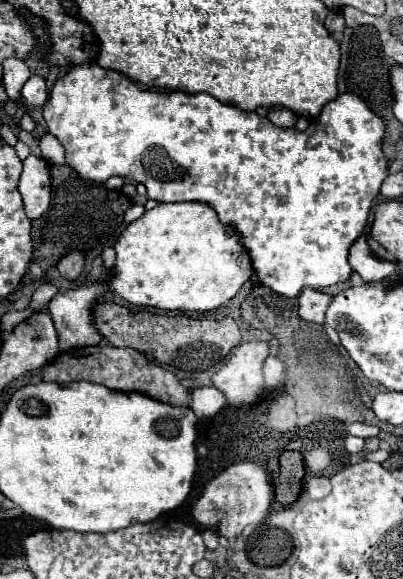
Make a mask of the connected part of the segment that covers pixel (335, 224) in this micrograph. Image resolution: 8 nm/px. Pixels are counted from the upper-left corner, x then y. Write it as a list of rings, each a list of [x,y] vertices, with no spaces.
[[[81,63],[79,67],[69,65],[69,71],[65,77],[57,79],[55,87],[51,89],[49,101],[43,107],[43,119],[47,125],[47,131],[63,145],[65,149],[65,161],[67,165],[81,177],[81,179],[91,179],[97,183],[105,183],[109,177],[123,177],[123,179],[133,179],[137,183],[143,183],[147,187],[147,197],[155,199],[159,203],[175,203],[175,201],[203,201],[215,207],[219,219],[223,223],[229,223],[233,227],[237,227],[237,233],[241,235],[241,243],[247,247],[251,261],[253,261],[253,269],[259,277],[259,281],[267,287],[271,287],[273,291],[277,291],[279,295],[285,297],[297,297],[305,287],[311,289],[323,289],[341,281],[347,281],[351,275],[351,265],[349,265],[349,247],[355,243],[355,239],[363,233],[363,227],[367,225],[369,219],[369,211],[371,205],[379,193],[379,187],[387,175],[387,159],[383,155],[381,149],[381,141],[383,141],[383,133],[385,133],[385,125],[381,121],[381,117],[377,117],[367,105],[365,101],[361,101],[357,95],[353,93],[343,93],[337,99],[333,99],[331,103],[327,103],[321,111],[321,115],[305,129],[305,131],[297,131],[297,129],[281,129],[275,127],[273,123],[269,123],[267,117],[259,117],[257,113],[249,113],[249,111],[241,111],[239,107],[233,105],[225,105],[221,101],[217,101],[215,97],[207,95],[207,93],[183,93],[183,91],[149,91],[149,89],[141,89],[137,87],[129,77],[125,77],[123,73],[115,71],[115,69],[105,69],[97,63]]]

